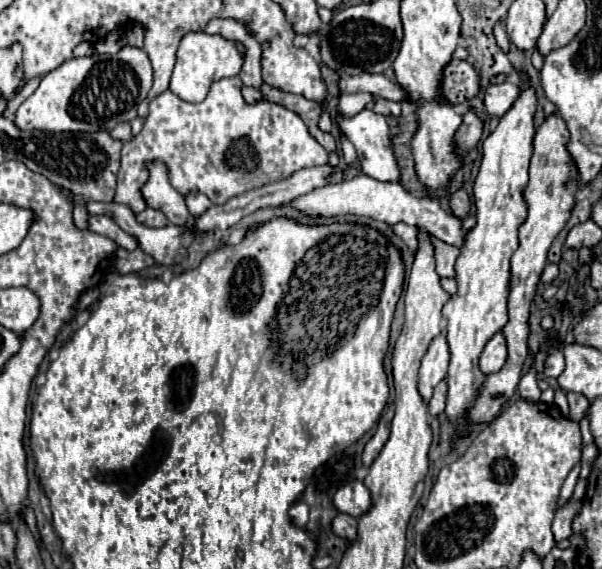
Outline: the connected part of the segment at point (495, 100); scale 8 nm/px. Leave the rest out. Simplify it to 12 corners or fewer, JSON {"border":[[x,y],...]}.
{"border":[[505,81],[483,91],[489,115],[505,115],[521,87]]}

